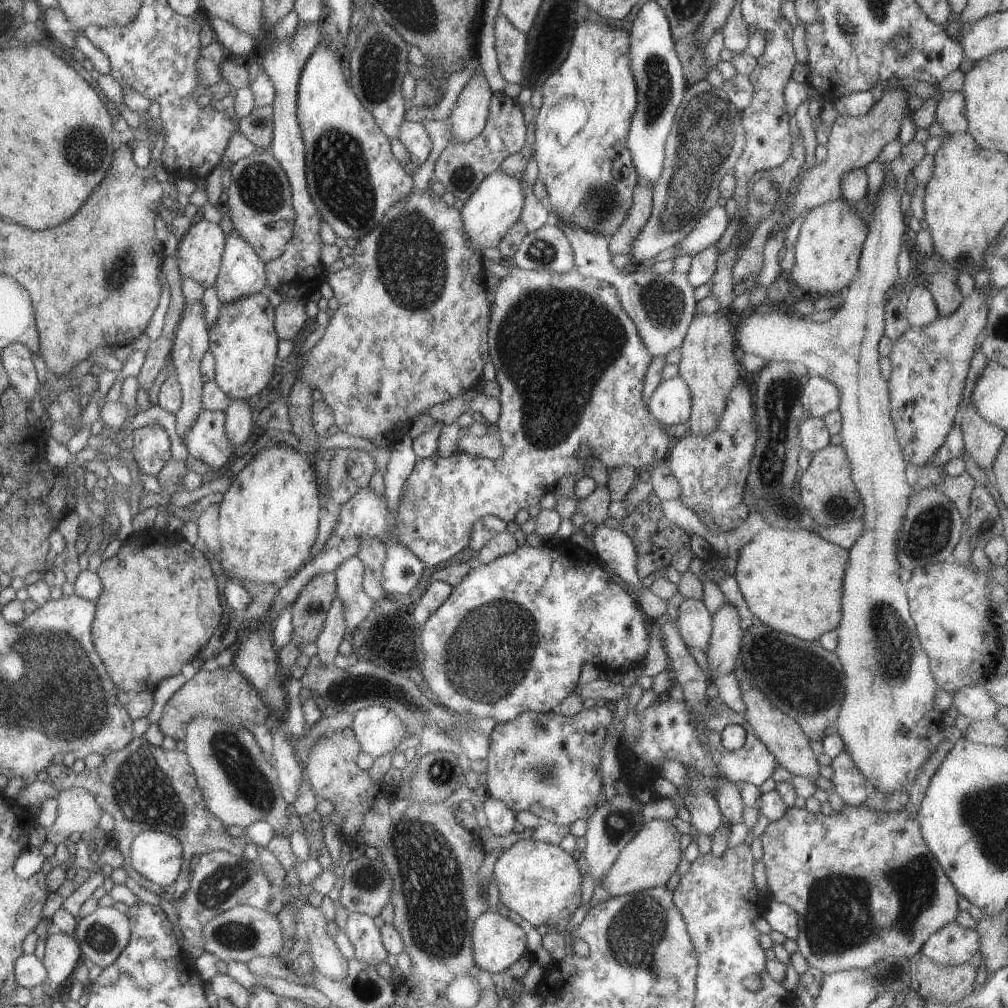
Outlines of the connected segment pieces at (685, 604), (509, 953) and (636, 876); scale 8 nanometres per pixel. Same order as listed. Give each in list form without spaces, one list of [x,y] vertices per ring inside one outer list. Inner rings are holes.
[[[685,598],[679,606],[676,625],[688,646],[694,646],[705,652],[713,631],[713,618],[702,599]]]
[[[498,911],[483,912],[473,926],[473,951],[478,966],[491,973],[509,968],[522,955],[527,954],[527,932],[516,922],[504,917]]]
[[[649,819],[622,849],[614,864],[607,870],[605,877],[602,877],[600,885],[612,897],[666,885],[684,855],[681,837],[682,834],[671,824],[670,820]]]

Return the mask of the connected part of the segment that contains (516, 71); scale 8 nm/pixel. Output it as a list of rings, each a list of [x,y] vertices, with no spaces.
[[[501,13],[496,18],[494,33],[499,72],[507,83],[520,85],[524,80],[521,71],[526,57],[527,36],[517,30]]]

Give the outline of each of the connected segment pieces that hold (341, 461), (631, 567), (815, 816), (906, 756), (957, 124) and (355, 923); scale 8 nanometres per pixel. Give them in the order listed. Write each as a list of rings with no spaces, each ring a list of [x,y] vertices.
[[[340,447],[337,452],[329,469],[329,496],[342,505],[358,490],[370,484],[372,472],[375,472],[374,458],[365,450],[359,454],[354,447]]]
[[[602,524],[593,531],[592,542],[599,562],[614,571],[629,586],[642,587],[642,579],[637,573],[636,549],[632,539],[624,531]]]
[[[866,803],[858,806],[846,805],[840,811],[834,811],[830,815],[809,812],[806,807],[787,807],[786,814],[777,821],[769,821],[764,833],[760,836],[763,842],[763,862],[767,874],[769,897],[778,902],[791,906],[799,916],[799,935],[797,944],[802,956],[806,958],[810,967],[821,970],[825,975],[834,971],[845,971],[859,968],[868,969],[875,962],[883,961],[888,957],[909,959],[914,956],[924,943],[943,926],[955,920],[958,910],[958,892],[952,881],[946,876],[942,865],[932,854],[930,847],[923,837],[921,826],[915,818],[915,814],[907,809],[899,811],[877,811]]]
[[[889,162],[883,163],[885,168],[885,178],[883,179],[883,186],[878,192],[878,202],[876,204],[876,210],[873,220],[869,226],[868,236],[866,237],[861,257],[859,261],[859,270],[856,277],[850,282],[848,286],[848,293],[845,302],[841,304],[841,307],[836,310],[832,317],[826,322],[808,321],[797,317],[796,315],[790,316],[788,313],[781,314],[773,309],[764,309],[763,311],[753,312],[750,311],[739,317],[739,321],[736,324],[736,344],[738,350],[743,352],[751,352],[762,358],[766,363],[774,361],[790,361],[791,363],[802,363],[811,374],[818,375],[825,378],[829,383],[835,386],[839,390],[839,407],[837,408],[843,418],[843,427],[841,432],[841,445],[846,451],[847,457],[851,464],[851,477],[858,489],[863,512],[863,529],[859,534],[859,537],[853,542],[853,545],[849,548],[849,557],[845,564],[845,573],[843,574],[842,581],[842,598],[841,598],[841,611],[842,618],[836,632],[838,632],[838,646],[835,653],[838,655],[842,663],[846,675],[846,696],[843,698],[843,703],[837,718],[837,727],[839,728],[839,735],[845,744],[845,749],[850,753],[853,763],[859,768],[859,771],[866,777],[873,790],[881,791],[893,791],[898,789],[906,789],[907,791],[913,785],[914,779],[919,769],[925,764],[930,756],[935,752],[935,749],[941,744],[941,741],[946,741],[943,734],[944,725],[942,725],[942,717],[944,712],[941,712],[936,705],[935,697],[937,694],[936,682],[930,673],[930,662],[927,658],[926,652],[922,649],[921,639],[919,638],[919,632],[915,621],[912,619],[910,613],[910,605],[907,597],[907,588],[901,579],[901,564],[898,560],[898,539],[900,531],[905,521],[905,514],[909,505],[909,498],[914,493],[911,489],[910,483],[907,479],[906,467],[907,462],[904,460],[901,446],[899,445],[895,426],[890,414],[891,402],[889,397],[888,383],[882,377],[880,373],[880,366],[878,365],[879,359],[879,342],[885,334],[885,300],[889,293],[894,289],[899,278],[899,265],[897,264],[897,256],[902,248],[902,236],[904,232],[909,234],[908,228],[904,225],[904,219],[902,218],[902,212],[900,211],[900,196],[895,191],[893,181],[889,180],[887,172],[889,171]]]
[[[943,87],[942,98],[938,99],[935,110],[935,121],[944,132],[955,133],[968,131],[966,101],[962,91]]]
[[[350,913],[345,932],[355,948],[355,957],[369,965],[376,967],[380,962],[386,962],[388,951],[384,948],[380,929],[376,926],[375,920],[368,915]]]

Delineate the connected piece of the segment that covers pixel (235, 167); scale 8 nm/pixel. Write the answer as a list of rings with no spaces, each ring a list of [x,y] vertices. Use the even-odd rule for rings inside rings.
[[[256,153],[238,160],[231,166],[230,186],[225,192],[224,210],[233,222],[233,228],[265,262],[284,254],[288,241],[293,237],[296,213],[293,207],[292,189],[289,178],[274,155]]]

